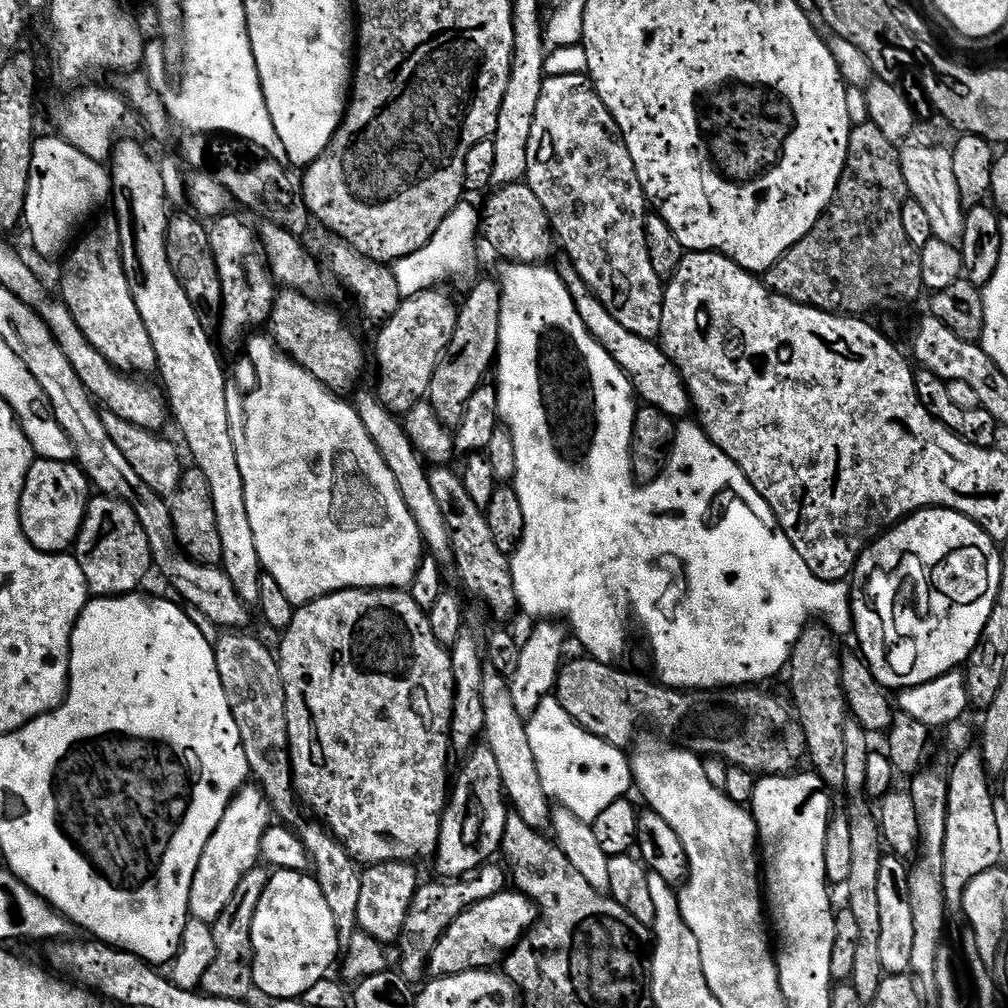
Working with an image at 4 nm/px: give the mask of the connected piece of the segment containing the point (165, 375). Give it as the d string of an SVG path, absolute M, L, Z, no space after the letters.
M123 140L115 145L110 161L110 204L116 207L114 218L120 227L120 253L130 282L130 294L134 294L134 306L138 306L138 314L142 314L142 322L146 322L146 331L154 346L158 376L164 379L171 419L174 424L176 420L184 435L183 447L186 452L188 447L191 463L202 470L210 486L214 519L218 522L222 541L219 567L226 578L230 578L238 598L246 605L256 606L262 594L262 569L258 545L254 543L254 529L246 515L246 486L242 486L242 470L238 470L238 454L234 454L234 438L226 406L230 380L224 377L224 364L216 353L213 337L202 326L190 298L186 298L186 290L182 290L182 282L178 282L170 266L166 246L170 201L161 165L152 161L134 141Z

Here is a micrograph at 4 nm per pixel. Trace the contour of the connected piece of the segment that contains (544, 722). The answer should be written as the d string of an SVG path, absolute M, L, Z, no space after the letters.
M555 698L544 700L542 706L527 717L526 723L530 750L534 750L534 762L538 762L538 774L548 799L574 814L576 820L591 824L610 802L623 800L629 795L628 791L633 791L629 757L602 738L578 730Z

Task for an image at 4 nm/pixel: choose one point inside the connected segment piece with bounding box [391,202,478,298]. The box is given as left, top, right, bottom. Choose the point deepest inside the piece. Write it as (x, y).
(452, 252)

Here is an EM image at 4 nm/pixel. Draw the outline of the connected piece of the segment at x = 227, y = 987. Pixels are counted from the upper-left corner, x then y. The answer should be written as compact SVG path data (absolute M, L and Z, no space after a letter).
M264 866L252 868L238 882L238 890L234 890L234 898L226 902L226 910L218 914L212 924L214 934L214 962L210 962L210 970L206 970L206 978L202 978L200 988L208 996L214 998L234 998L248 1000L254 992L252 978L252 927L254 914L258 910L258 902L268 885L269 869Z

